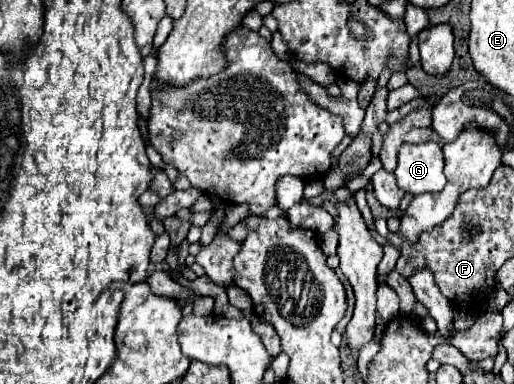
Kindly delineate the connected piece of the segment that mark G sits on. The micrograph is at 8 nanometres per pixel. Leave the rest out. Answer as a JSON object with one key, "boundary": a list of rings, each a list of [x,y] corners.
{"boundary":[[[434,140],[424,144],[404,144],[398,152],[398,168],[394,174],[404,192],[440,192],[446,184],[440,144]]]}

